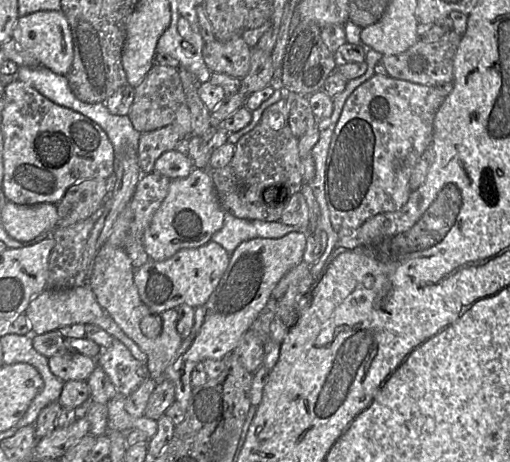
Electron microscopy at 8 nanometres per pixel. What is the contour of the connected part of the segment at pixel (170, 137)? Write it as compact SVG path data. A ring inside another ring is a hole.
M172 125L141 134L137 152L141 176L152 173L156 160L163 153L174 150L182 138L179 129Z

